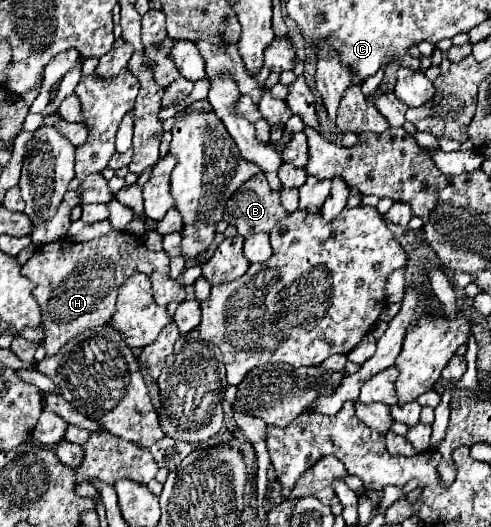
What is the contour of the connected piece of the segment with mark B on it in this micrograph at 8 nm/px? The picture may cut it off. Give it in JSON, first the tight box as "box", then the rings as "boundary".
{"box":[224,173,290,239],"boundary":[[[258,173],[226,205],[224,219],[248,239],[254,233],[270,233],[290,213],[280,205],[280,193],[272,191],[264,173]]]}

